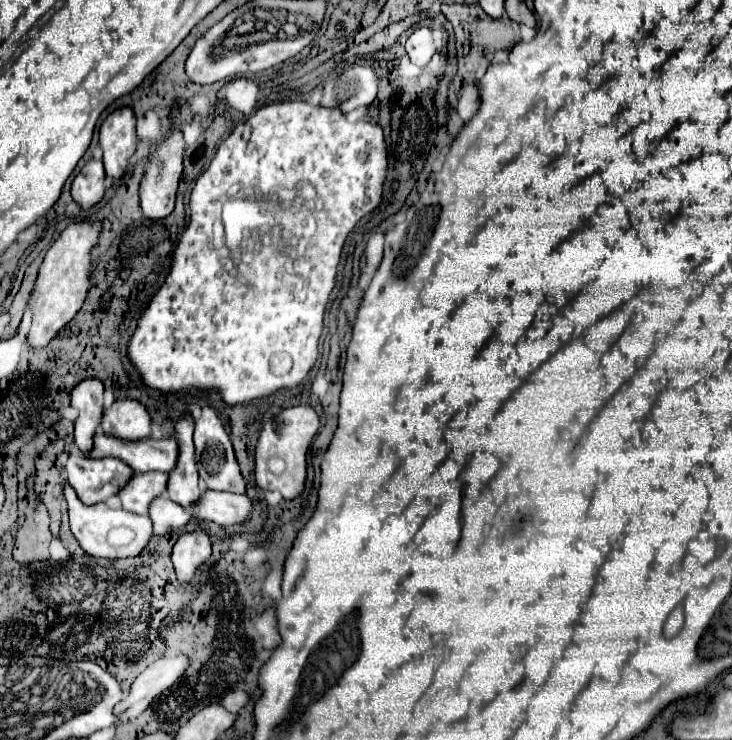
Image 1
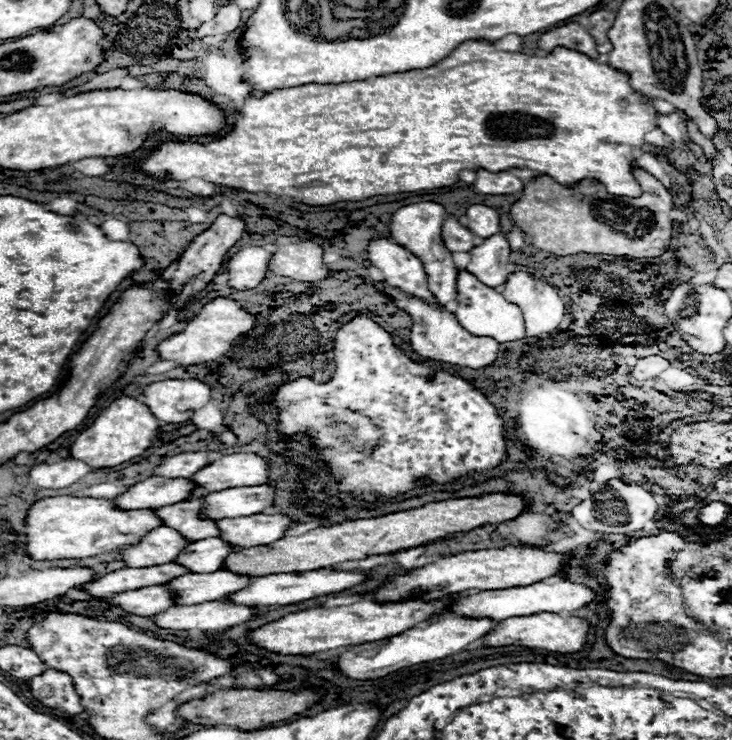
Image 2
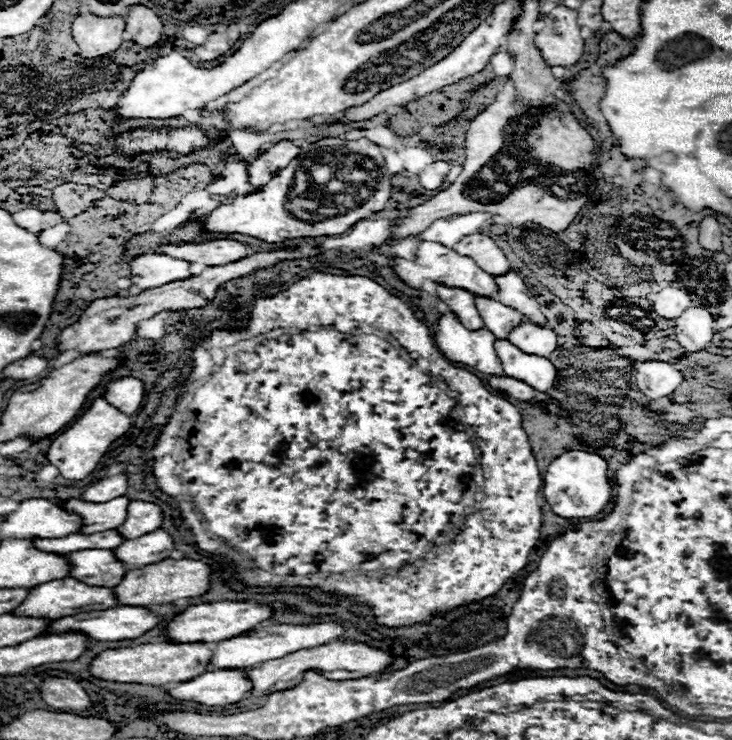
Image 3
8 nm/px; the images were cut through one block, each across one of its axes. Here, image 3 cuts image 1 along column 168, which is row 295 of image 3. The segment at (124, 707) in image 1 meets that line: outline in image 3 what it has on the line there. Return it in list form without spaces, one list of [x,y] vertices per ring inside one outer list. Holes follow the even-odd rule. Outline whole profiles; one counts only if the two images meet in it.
[[[668,286],[654,296],[654,312],[666,320],[676,320],[686,308],[690,308],[690,298],[678,288]]]

